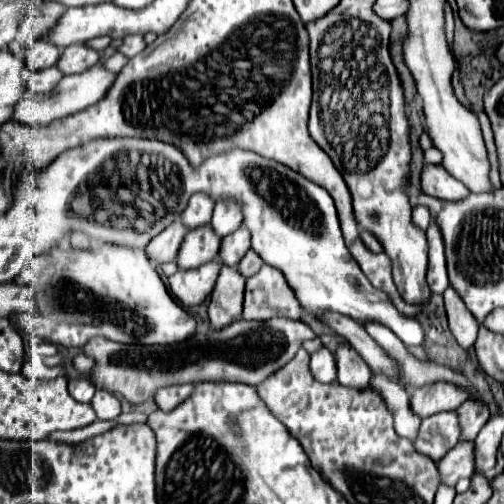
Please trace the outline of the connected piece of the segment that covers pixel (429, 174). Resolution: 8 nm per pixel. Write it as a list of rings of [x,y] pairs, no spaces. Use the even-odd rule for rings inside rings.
[[[425,165],[421,175],[421,187],[427,195],[437,197],[441,201],[461,201],[469,197],[469,189],[461,185],[455,177],[451,177],[443,165]]]

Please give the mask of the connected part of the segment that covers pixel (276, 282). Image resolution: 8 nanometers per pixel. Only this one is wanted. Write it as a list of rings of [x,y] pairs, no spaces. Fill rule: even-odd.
[[[263,263],[259,273],[247,279],[241,319],[301,319],[301,315],[303,309],[279,269],[273,269],[271,265]]]

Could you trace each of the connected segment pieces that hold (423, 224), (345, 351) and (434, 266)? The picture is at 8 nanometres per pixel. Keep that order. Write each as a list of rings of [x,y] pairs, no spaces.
[[[417,205],[413,207],[413,221],[421,227],[421,229],[427,229],[429,221],[431,221],[431,215],[429,215],[429,209],[425,209],[423,205]]]
[[[339,345],[335,351],[337,361],[337,381],[351,385],[351,387],[365,387],[365,383],[371,381],[371,369],[365,365],[365,361],[359,357],[351,345]]]
[[[431,221],[427,229],[427,241],[429,241],[427,283],[433,293],[443,293],[449,287],[449,279],[447,279],[447,265],[445,265],[445,245],[443,245],[441,229],[437,229],[435,221]]]

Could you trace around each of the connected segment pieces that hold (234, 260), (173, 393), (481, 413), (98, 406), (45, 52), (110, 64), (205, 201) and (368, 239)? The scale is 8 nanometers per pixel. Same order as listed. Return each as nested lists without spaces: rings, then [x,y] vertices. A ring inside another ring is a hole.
[[[239,227],[235,233],[231,233],[229,237],[223,237],[221,241],[221,249],[219,249],[219,257],[221,263],[225,265],[237,265],[241,261],[241,257],[249,251],[251,247],[251,237],[249,237],[249,229]]]
[[[169,385],[155,393],[155,403],[163,411],[175,409],[181,401],[185,401],[193,391],[193,385]]]
[[[469,399],[459,409],[459,425],[461,425],[461,441],[475,439],[477,433],[483,429],[487,419],[491,417],[489,407],[481,399]]]
[[[97,391],[91,399],[91,407],[97,413],[97,419],[115,419],[121,415],[121,401],[109,391]]]
[[[31,39],[25,47],[25,65],[29,71],[41,71],[47,67],[53,67],[61,57],[59,47],[43,41],[43,39]]]
[[[115,53],[115,55],[111,55],[111,57],[105,61],[105,67],[111,69],[113,73],[119,73],[119,71],[127,65],[127,61],[129,61],[129,59],[127,59],[123,53]]]
[[[197,193],[189,199],[187,209],[181,215],[181,221],[185,221],[187,229],[195,229],[201,225],[207,225],[211,221],[215,201],[207,193]]]
[[[361,229],[361,239],[363,239],[363,243],[373,251],[373,253],[379,253],[379,251],[383,251],[383,245],[381,245],[381,241],[373,235],[373,233],[369,233],[369,231],[365,231],[365,229]]]

